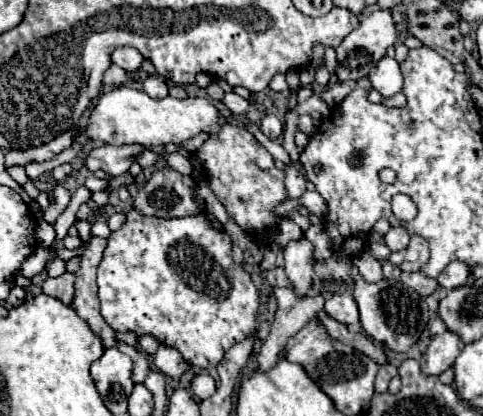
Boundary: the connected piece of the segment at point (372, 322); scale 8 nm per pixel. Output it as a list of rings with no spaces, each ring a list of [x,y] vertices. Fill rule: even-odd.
[[[353,268],[353,276],[355,276],[355,286],[353,286],[353,298],[359,306],[359,314],[361,314],[361,326],[365,330],[365,334],[387,346],[393,352],[407,352],[421,336],[421,332],[427,326],[429,320],[429,312],[427,312],[427,304],[425,300],[409,286],[405,286],[399,280],[379,280],[375,284],[365,282],[357,268]]]

